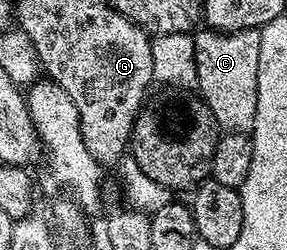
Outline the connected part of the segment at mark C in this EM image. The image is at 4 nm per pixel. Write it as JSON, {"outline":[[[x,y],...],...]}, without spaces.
{"outline":[[[204,28],[193,37],[197,66],[197,89],[211,108],[223,133],[249,133],[257,113],[258,56],[261,54],[259,29],[220,33]]]}

